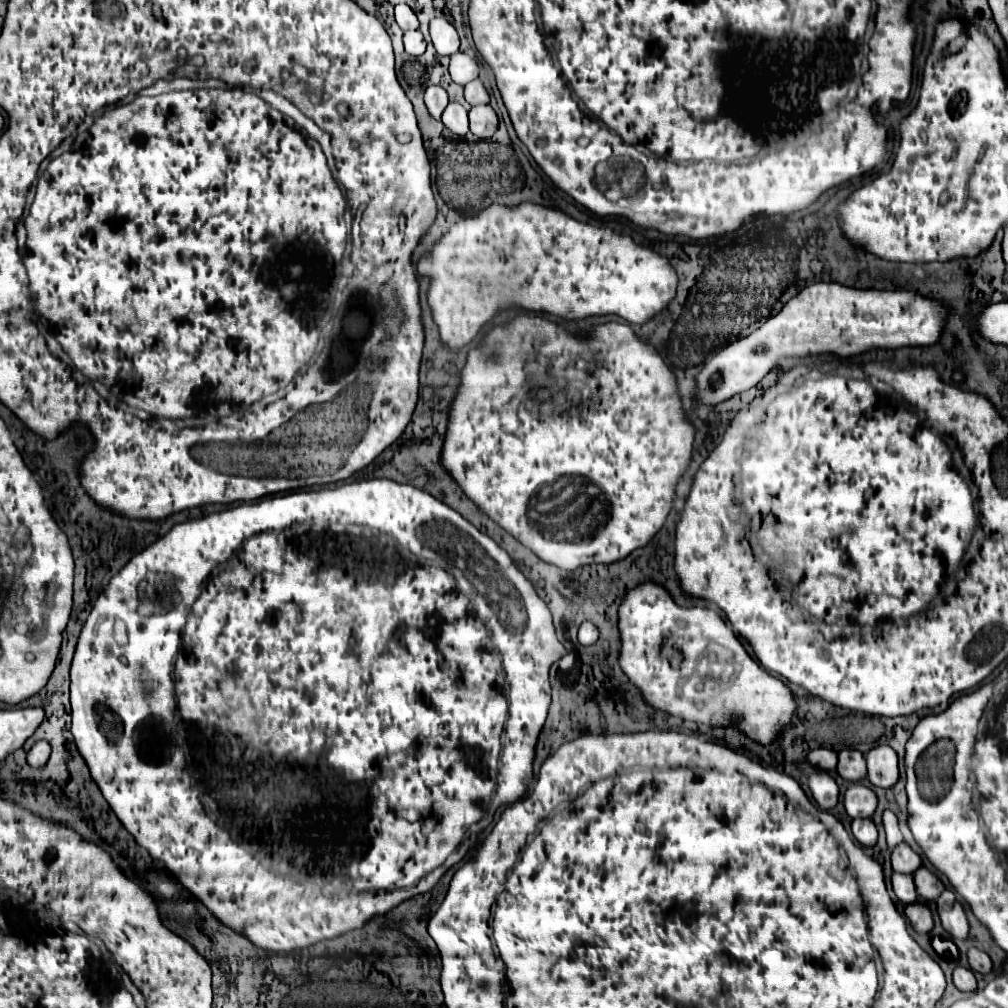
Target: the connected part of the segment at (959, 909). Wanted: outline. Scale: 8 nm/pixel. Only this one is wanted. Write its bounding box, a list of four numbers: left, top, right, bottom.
[938,889,968,939]

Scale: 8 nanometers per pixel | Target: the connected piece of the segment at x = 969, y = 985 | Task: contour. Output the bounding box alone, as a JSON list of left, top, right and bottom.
[954,965,976,991]

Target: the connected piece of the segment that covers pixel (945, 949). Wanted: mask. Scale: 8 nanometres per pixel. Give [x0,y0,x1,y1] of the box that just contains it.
[932,937,958,959]

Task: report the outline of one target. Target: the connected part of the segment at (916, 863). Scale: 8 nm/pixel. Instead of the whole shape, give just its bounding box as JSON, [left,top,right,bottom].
[892,843,922,873]

